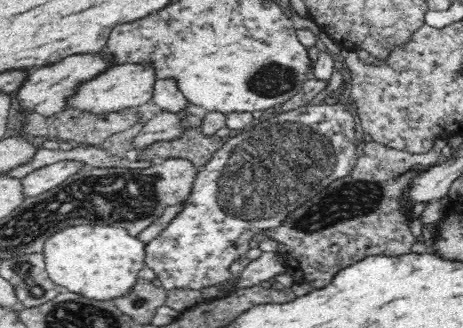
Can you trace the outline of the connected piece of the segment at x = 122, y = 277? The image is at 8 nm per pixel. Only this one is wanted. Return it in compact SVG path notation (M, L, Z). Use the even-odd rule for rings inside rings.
M81 222L49 236L42 253L48 276L58 286L89 299L110 301L124 296L136 284L138 272L145 265L145 246L125 228Z

